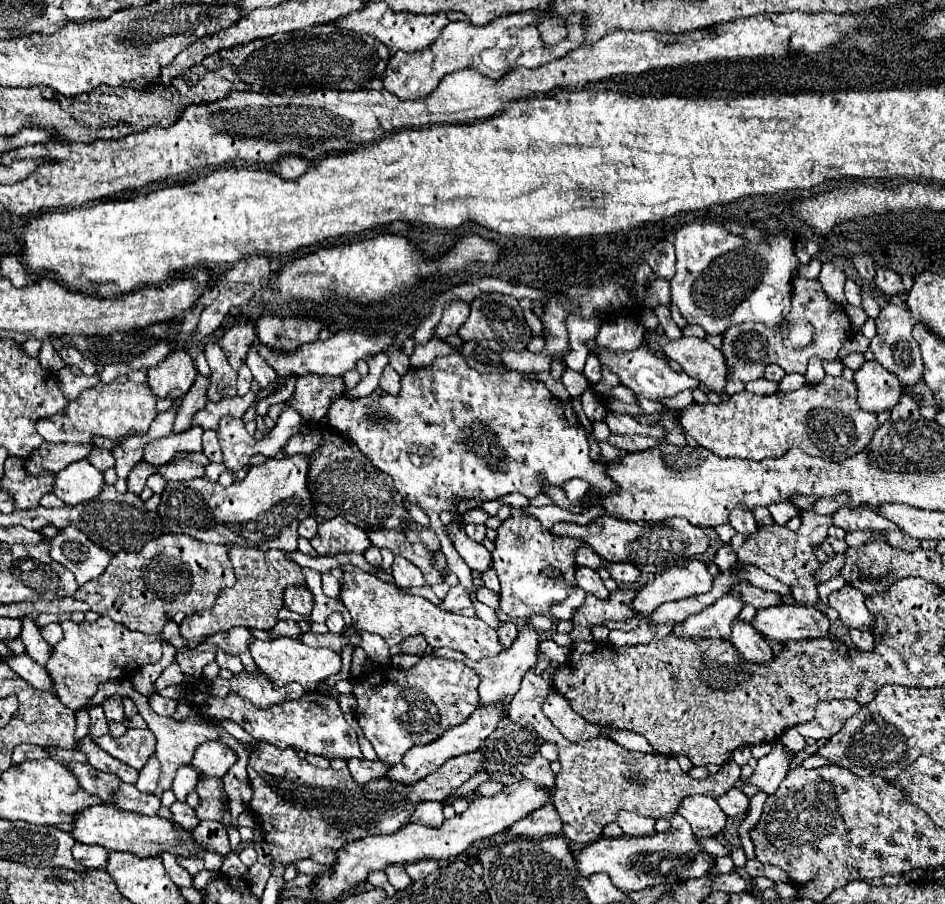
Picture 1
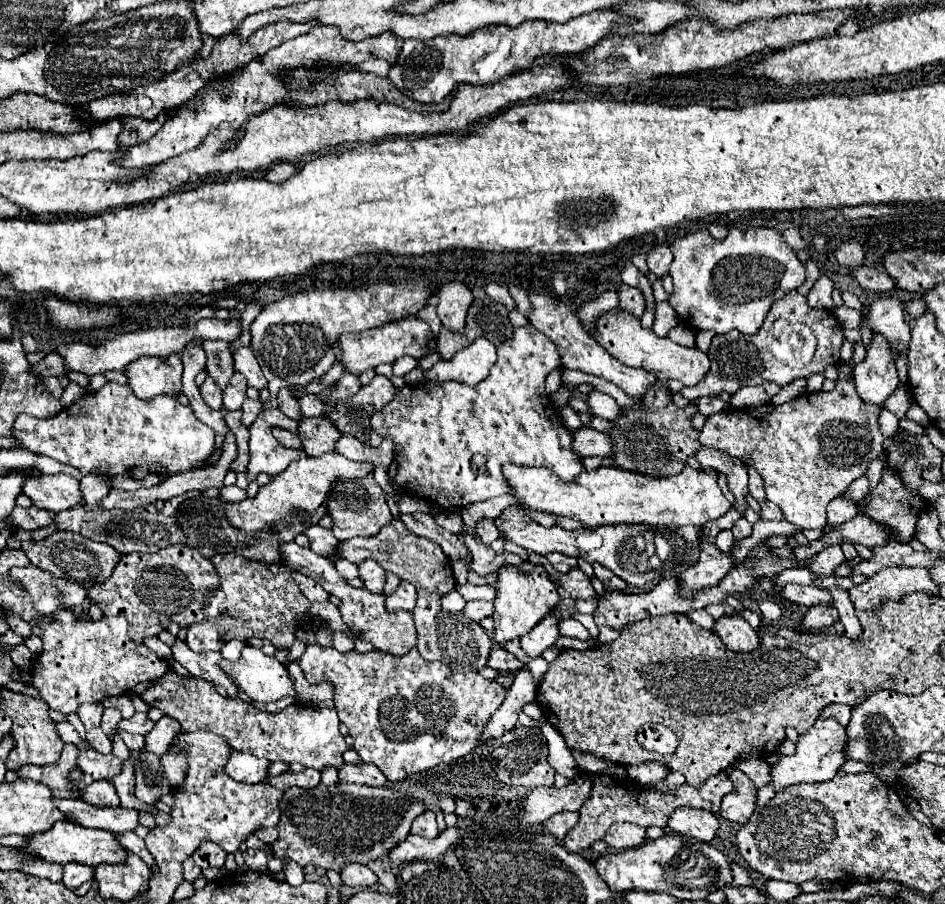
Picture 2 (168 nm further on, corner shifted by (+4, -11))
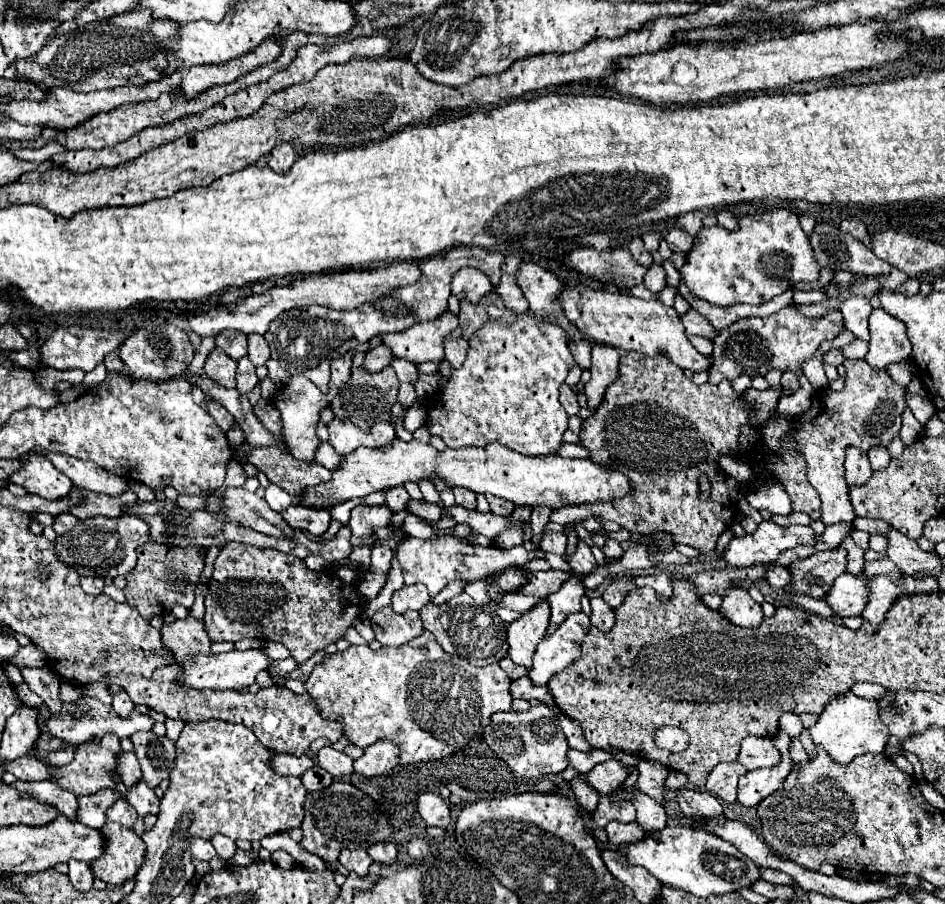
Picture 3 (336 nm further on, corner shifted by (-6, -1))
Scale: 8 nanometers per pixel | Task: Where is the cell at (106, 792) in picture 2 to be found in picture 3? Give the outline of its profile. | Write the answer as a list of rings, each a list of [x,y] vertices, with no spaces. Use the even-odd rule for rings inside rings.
[[[98,790],[90,796],[80,796],[80,810],[76,820],[84,822],[92,828],[102,828],[106,824],[106,810],[112,806],[112,802],[120,800],[122,794],[116,790]]]

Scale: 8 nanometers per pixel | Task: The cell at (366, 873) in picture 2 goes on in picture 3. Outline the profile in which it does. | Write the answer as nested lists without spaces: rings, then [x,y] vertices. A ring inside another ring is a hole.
[[[356,848],[356,850],[342,850],[338,862],[340,862],[342,866],[346,866],[348,870],[356,872],[358,876],[366,876],[366,874],[368,874],[368,868],[370,868],[370,864],[372,864],[374,860],[368,856],[366,850]]]

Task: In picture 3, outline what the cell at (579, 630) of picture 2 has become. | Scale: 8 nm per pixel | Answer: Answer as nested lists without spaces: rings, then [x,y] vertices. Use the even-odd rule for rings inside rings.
[[[582,612],[572,614],[534,652],[534,662],[528,672],[534,686],[546,686],[552,674],[566,668],[580,656],[580,642],[590,630],[590,618]]]

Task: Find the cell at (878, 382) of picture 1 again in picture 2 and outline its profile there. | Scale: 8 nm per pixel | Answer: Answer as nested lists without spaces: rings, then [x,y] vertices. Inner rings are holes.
[[[872,334],[872,342],[866,350],[866,358],[852,366],[852,376],[858,388],[858,396],[864,402],[882,406],[884,400],[898,388],[898,374],[894,358],[890,356],[890,344],[882,336]]]

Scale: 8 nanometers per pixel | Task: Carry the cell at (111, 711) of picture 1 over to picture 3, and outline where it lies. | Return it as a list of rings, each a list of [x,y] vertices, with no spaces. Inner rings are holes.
[[[120,692],[120,694],[114,694],[114,700],[112,700],[112,708],[118,716],[128,716],[132,710],[134,710],[134,704],[130,700],[128,694]]]

